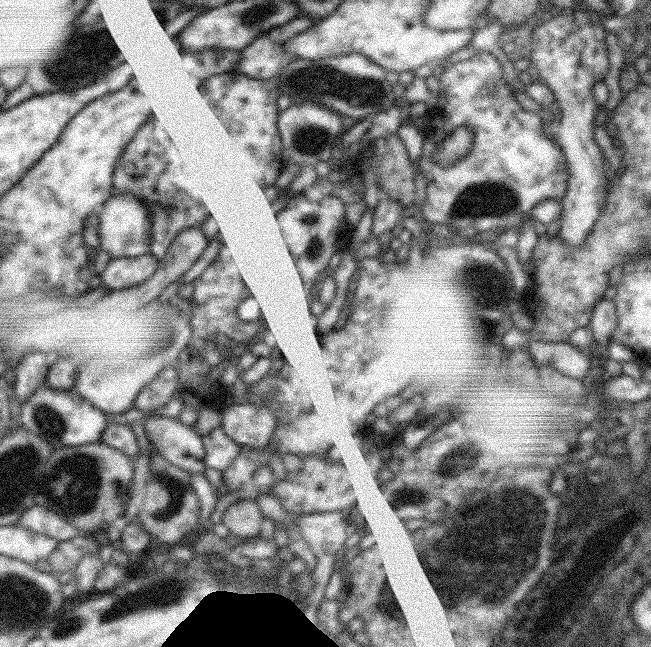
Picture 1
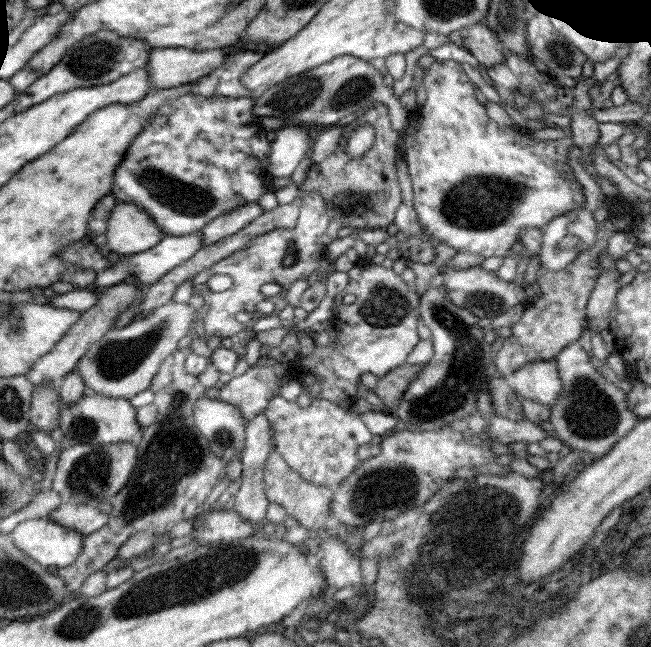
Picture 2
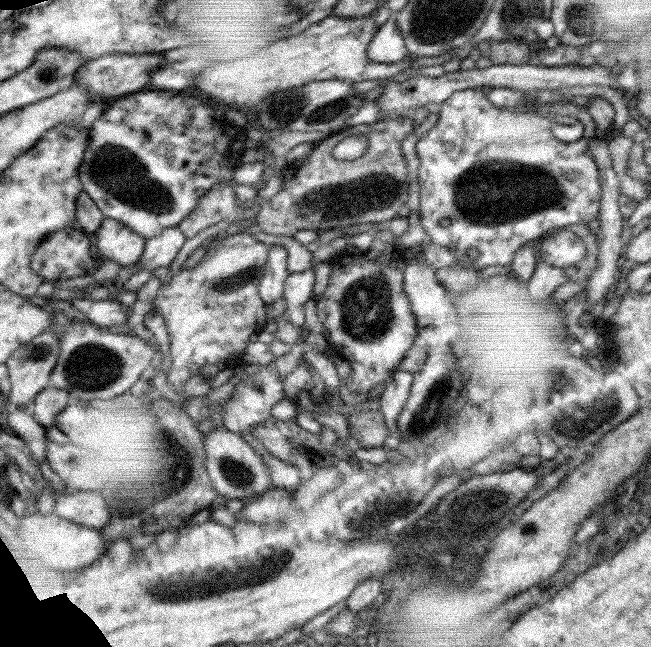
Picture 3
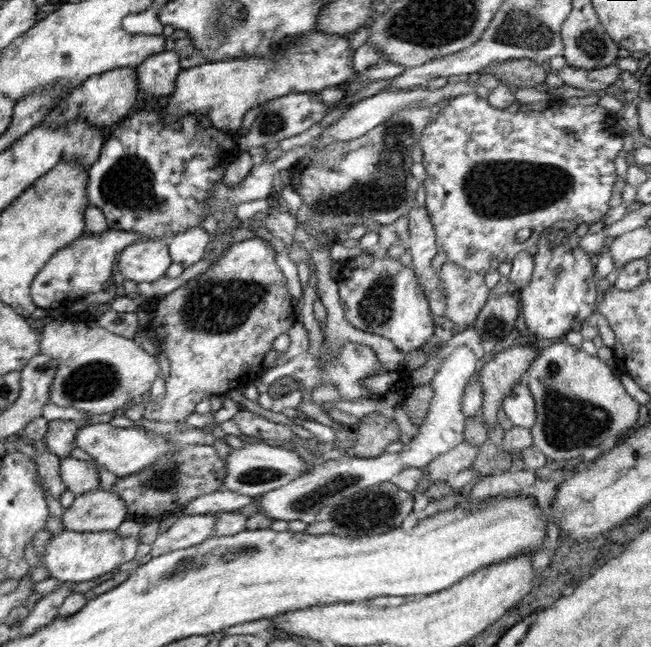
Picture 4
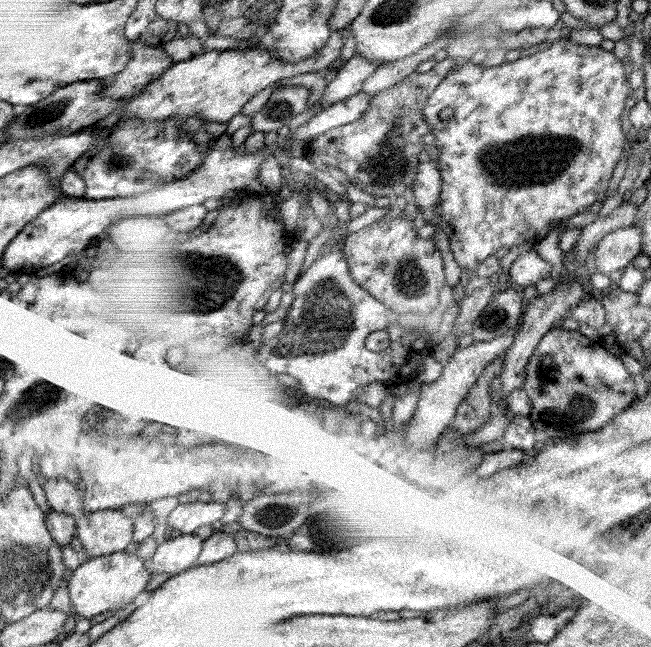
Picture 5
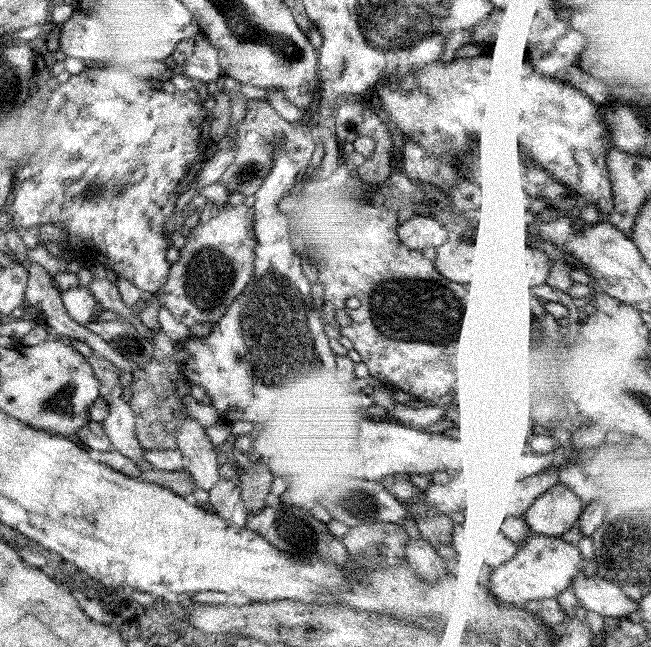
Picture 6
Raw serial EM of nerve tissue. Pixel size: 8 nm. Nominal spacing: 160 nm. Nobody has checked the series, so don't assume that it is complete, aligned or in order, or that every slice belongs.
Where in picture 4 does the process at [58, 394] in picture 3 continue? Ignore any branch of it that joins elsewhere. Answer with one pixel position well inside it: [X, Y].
[61, 436]

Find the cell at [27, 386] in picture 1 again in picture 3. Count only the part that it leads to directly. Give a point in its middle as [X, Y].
[27, 428]

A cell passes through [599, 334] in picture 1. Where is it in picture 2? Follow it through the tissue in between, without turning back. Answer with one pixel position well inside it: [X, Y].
[598, 313]

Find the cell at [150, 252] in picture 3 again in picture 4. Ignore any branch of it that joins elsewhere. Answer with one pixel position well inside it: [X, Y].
[189, 247]

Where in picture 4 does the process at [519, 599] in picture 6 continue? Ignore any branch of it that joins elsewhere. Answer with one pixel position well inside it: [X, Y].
[77, 558]

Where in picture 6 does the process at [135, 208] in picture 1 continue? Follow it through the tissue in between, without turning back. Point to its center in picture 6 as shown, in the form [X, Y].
[463, 263]

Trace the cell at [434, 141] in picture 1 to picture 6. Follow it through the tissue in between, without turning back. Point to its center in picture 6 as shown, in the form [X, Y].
[123, 164]

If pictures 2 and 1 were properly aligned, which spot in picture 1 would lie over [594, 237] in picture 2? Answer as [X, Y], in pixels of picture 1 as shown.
[606, 231]

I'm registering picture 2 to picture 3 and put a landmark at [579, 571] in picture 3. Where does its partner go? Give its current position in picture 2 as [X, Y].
[574, 578]

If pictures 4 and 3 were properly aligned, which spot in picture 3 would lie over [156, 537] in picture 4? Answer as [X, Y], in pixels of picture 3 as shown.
[163, 543]

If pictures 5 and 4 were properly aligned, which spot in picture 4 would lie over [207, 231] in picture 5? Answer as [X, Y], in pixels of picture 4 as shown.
[215, 251]

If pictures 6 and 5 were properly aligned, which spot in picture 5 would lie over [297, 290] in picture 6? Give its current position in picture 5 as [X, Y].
[304, 280]

